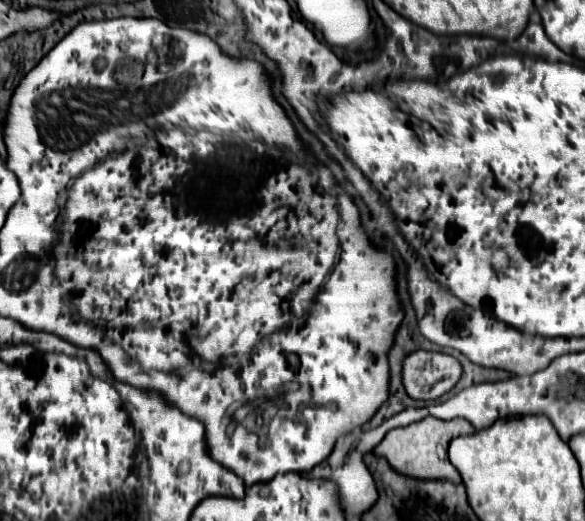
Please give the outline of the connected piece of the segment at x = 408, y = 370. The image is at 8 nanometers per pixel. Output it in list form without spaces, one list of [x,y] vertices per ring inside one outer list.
[[[417,350],[403,362],[403,386],[415,400],[437,400],[461,378],[463,368],[457,358],[445,352]]]

